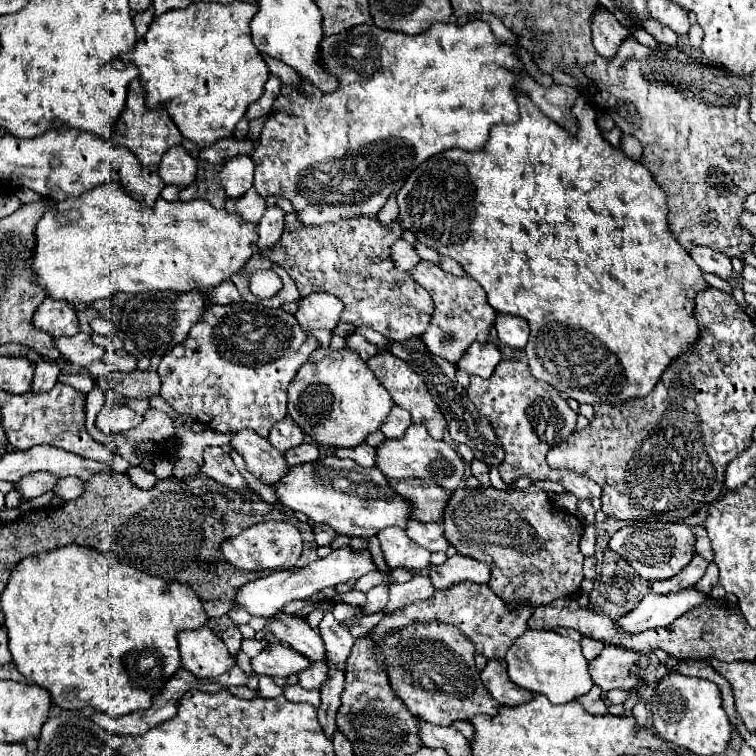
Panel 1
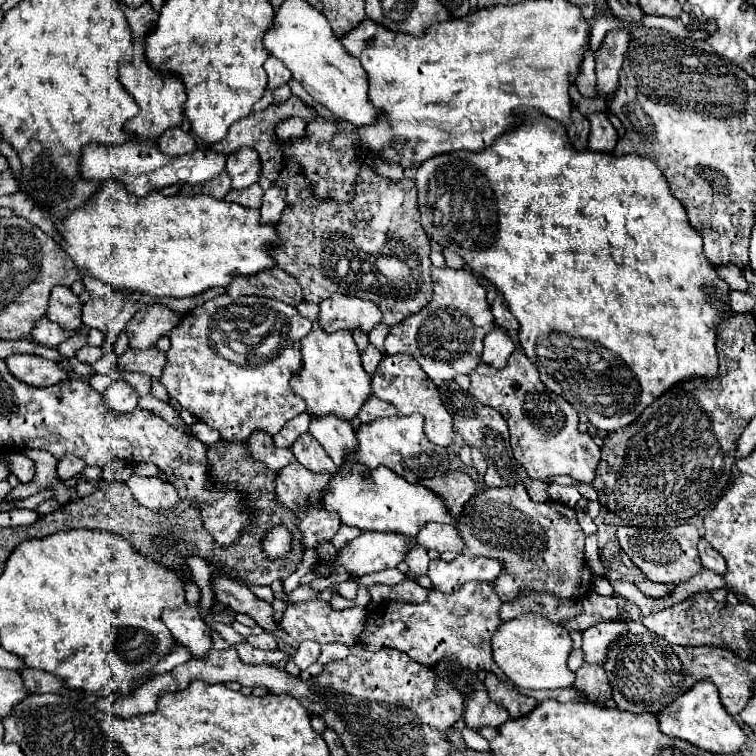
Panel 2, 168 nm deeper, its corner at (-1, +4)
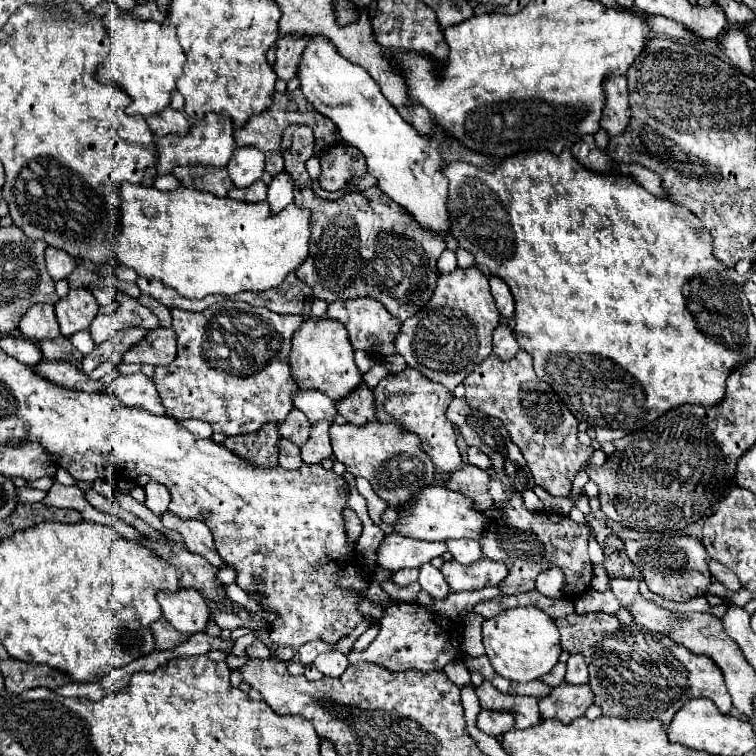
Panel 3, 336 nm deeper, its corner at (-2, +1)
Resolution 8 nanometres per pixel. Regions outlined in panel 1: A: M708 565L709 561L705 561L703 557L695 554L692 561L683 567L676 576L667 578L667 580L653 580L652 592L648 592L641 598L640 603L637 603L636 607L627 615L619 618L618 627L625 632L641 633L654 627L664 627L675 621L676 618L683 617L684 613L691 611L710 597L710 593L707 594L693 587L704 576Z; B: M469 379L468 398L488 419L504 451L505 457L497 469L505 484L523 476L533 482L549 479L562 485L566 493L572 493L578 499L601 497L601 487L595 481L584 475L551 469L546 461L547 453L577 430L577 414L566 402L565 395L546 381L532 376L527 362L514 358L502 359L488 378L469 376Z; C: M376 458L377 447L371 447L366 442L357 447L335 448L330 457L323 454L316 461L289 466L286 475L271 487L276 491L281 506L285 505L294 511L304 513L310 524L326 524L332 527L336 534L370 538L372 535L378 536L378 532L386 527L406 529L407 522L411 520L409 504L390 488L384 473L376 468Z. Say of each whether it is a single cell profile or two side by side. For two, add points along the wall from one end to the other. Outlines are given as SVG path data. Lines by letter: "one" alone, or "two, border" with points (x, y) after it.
A: two, border (692, 586), (687, 586), (673, 592), (652, 592)
B: one
C: two, border (333, 452), (340, 459), (349, 458), (364, 467), (375, 467)

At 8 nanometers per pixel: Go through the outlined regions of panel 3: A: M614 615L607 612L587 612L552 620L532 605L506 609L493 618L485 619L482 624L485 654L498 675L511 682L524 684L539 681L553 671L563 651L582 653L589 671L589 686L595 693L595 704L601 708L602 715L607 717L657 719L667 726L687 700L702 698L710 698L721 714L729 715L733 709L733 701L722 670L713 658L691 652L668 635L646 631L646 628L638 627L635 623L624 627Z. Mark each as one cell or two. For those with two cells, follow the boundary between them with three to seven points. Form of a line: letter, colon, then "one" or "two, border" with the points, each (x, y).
A: two, border (554, 620), (553, 622), (559, 632), (560, 644), (563, 650)

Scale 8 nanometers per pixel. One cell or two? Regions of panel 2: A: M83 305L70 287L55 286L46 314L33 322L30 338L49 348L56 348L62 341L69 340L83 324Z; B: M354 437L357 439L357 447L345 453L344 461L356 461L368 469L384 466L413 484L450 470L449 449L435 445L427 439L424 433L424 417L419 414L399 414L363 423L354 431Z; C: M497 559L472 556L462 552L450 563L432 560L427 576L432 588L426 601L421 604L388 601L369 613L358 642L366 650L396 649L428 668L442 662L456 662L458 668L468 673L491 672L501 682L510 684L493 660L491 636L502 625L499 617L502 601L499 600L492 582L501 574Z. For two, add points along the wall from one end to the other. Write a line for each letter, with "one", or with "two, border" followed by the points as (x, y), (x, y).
A: two, border (46, 313), (51, 320), (57, 322), (66, 330), (76, 331)
B: one
C: two, border (491, 583), (471, 580), (451, 593), (432, 588)

